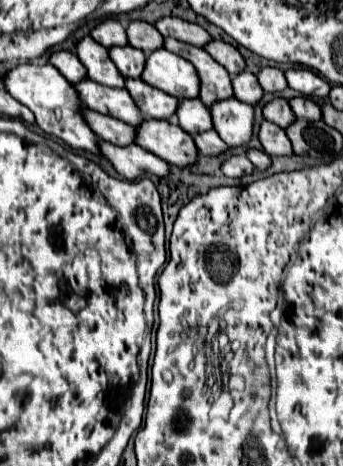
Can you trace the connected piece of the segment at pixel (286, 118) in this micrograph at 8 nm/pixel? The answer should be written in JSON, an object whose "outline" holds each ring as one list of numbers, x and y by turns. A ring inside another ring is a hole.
{"outline":[[277,97,277,99,269,101,269,103,265,103,265,107,263,107,263,117,265,117,267,121,283,127,283,129,295,119,295,117,293,117,293,111,289,109,289,103,287,103,283,97]]}

